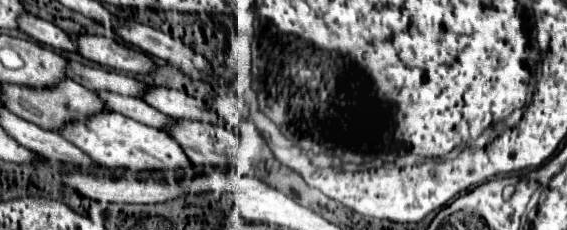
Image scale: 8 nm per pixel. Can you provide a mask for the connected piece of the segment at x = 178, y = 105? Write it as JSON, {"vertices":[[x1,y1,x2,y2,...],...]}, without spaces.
{"vertices":[[149,87,149,91,143,97,145,103,153,105,165,115,171,115,173,119,187,119,187,121,201,121,201,123,211,123,211,125,221,125,221,117,207,107,205,101,189,97,183,91,175,89,165,89,165,87]]}

